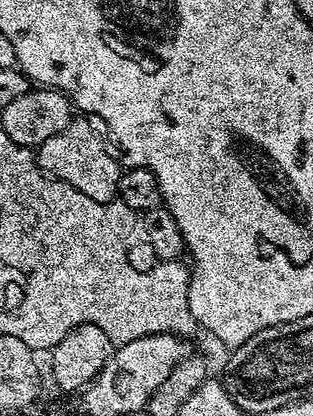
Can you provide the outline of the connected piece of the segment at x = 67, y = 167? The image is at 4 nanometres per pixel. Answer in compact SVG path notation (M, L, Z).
M75 117L71 119L68 129L60 129L56 137L48 137L48 141L38 144L36 158L45 175L72 185L72 189L84 193L84 197L92 197L92 201L112 203L118 199L118 186L124 167L115 152L106 148L97 130L99 128L89 118Z

